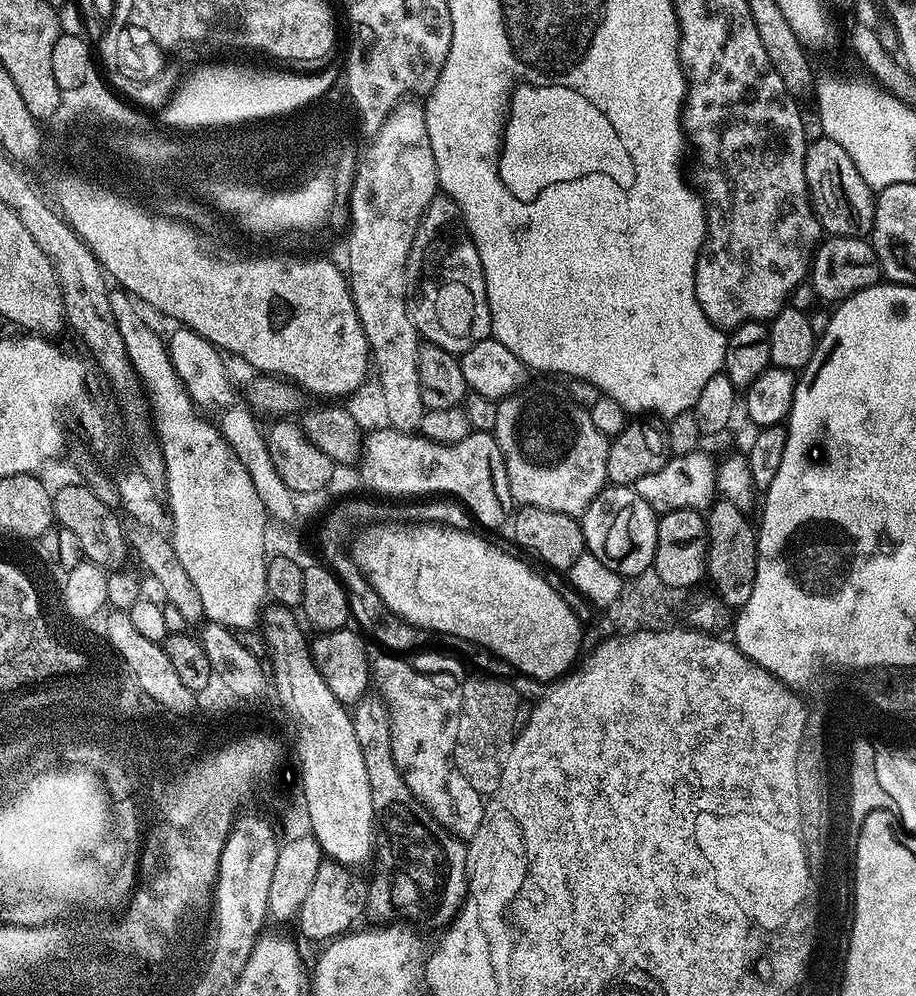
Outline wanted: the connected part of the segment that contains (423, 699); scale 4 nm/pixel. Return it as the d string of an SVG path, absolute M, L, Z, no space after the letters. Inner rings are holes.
M380 650L376 656L373 655L370 660L370 672L374 677L374 682L382 688L381 693L386 701L388 708L392 711L392 749L394 750L394 760L404 774L406 786L430 810L430 814L439 822L446 831L451 832L453 836L467 842L471 840L472 835L478 830L479 824L484 817L484 809L480 807L476 794L472 792L468 784L460 779L460 776L454 776L450 772L448 765L448 754L452 749L452 737L456 734L456 717L459 714L459 706L455 691L458 688L452 688L452 680L444 676L436 676L436 672L458 672L458 664L448 656L439 656L436 652L424 652L413 655L409 658L404 654L393 654L387 650Z

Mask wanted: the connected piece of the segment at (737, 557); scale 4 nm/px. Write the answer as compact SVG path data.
M717 499L715 503L707 509L706 525L708 536L708 562L706 565L707 583L712 583L712 588L716 591L715 599L721 605L738 610L750 598L750 590L754 590L754 574L756 573L756 534L757 529L747 520L745 509L734 506L728 500Z

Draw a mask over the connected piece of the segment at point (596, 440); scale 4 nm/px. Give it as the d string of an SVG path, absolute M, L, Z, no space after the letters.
M536 388L530 389L529 392L524 391L517 390L495 405L494 435L506 462L512 499L520 506L554 510L558 514L579 518L590 506L592 499L609 483L606 470L609 437L603 436L598 426L594 426L588 408L567 395L539 392Z

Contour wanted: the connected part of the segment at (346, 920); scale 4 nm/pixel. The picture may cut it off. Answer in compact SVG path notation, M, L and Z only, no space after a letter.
M325 859L318 866L314 882L310 885L309 893L302 902L298 913L300 932L308 940L331 942L337 936L343 936L353 927L352 924L361 915L365 915L368 906L368 884L355 876L355 871L349 870L335 860Z

